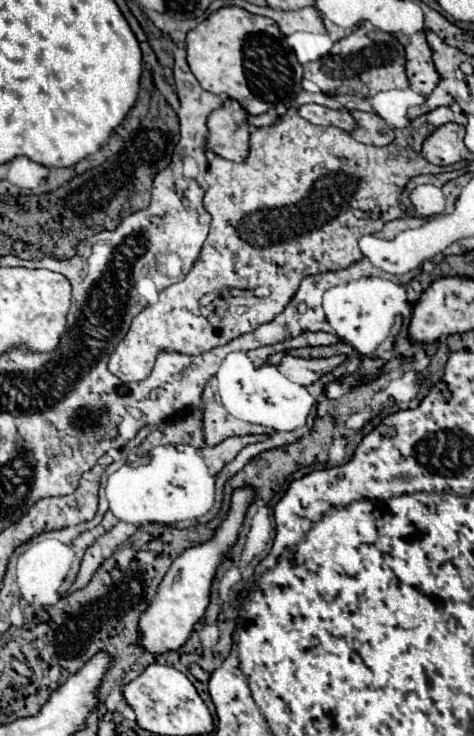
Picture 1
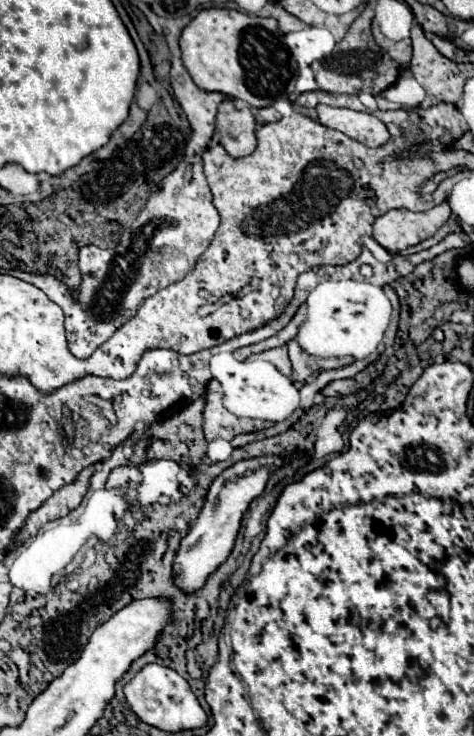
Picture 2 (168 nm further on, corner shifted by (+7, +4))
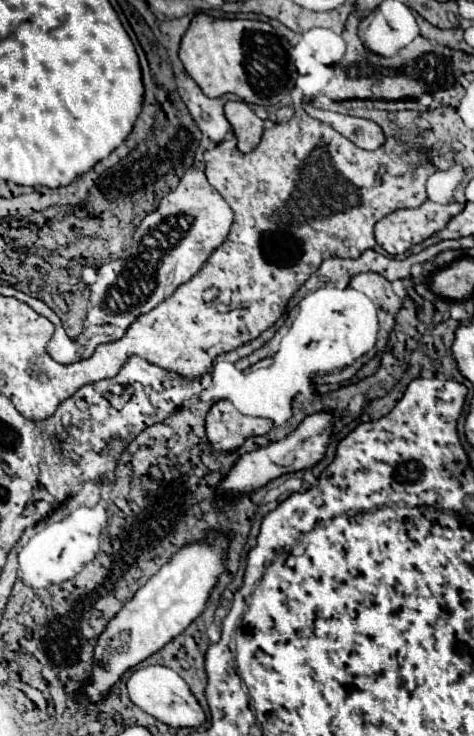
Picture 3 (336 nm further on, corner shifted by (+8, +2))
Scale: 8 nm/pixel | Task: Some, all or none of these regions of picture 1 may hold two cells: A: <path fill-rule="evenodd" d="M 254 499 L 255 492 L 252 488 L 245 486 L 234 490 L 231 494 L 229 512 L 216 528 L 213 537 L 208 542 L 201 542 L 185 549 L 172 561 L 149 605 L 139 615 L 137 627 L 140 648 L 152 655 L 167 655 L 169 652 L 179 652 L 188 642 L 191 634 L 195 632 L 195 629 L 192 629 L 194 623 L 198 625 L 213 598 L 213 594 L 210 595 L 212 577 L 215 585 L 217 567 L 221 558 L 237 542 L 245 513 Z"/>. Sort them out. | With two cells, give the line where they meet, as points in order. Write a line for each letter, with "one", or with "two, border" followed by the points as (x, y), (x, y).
A: one

